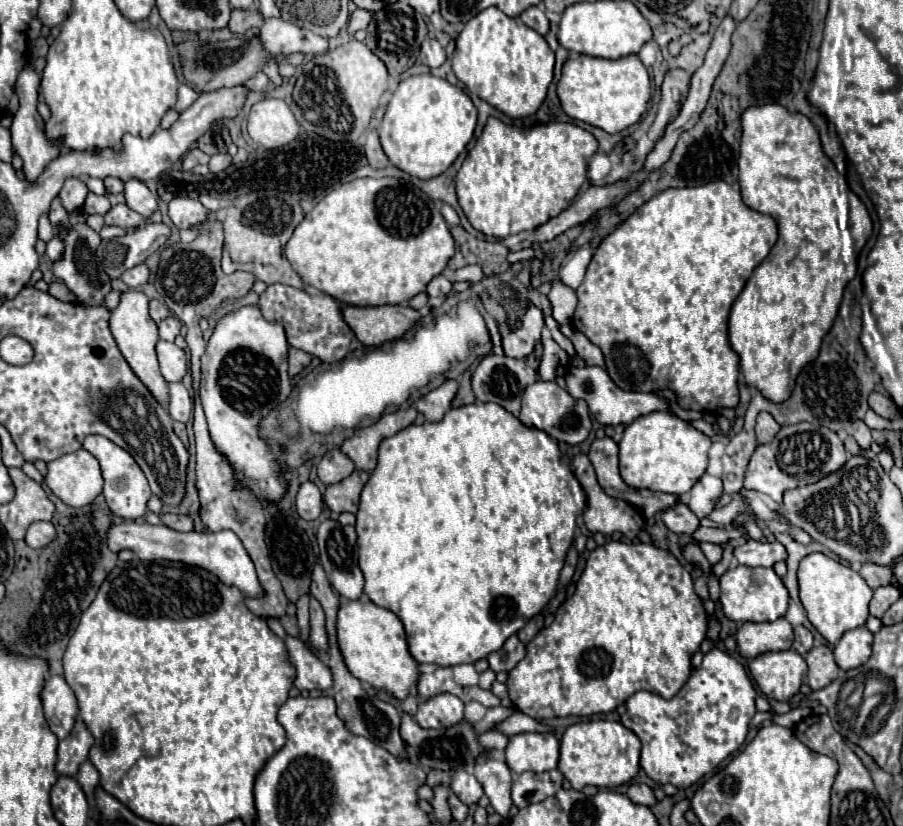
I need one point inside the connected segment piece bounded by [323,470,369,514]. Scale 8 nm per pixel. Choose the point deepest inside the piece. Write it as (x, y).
(344, 497)

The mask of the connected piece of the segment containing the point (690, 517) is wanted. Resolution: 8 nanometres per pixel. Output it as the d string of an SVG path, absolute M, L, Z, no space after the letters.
M675 502L673 506L659 512L659 518L675 534L691 534L699 526L699 518L685 506L685 502Z

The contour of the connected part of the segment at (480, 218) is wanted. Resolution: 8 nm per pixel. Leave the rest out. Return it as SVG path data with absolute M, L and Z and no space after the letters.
M489 118L483 134L469 150L461 170L455 176L459 204L471 226L483 232L485 236L505 238L511 234L519 234L523 230L531 232L569 206L569 202L577 196L579 188L587 180L585 176L587 164L595 152L597 152L597 140L593 138L593 134L575 124L551 121L521 128L503 124L499 118Z

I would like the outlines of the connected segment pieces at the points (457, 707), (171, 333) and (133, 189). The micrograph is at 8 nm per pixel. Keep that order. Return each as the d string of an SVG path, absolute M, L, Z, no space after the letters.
M449 694L435 696L419 704L415 720L421 728L451 728L463 720L463 702Z
M169 316L169 320L163 320L159 324L159 338L173 342L175 336L179 336L179 330L181 330L181 322L175 316Z
M127 180L125 182L125 200L131 210L139 212L145 218L149 218L153 212L159 210L157 196L141 180Z

